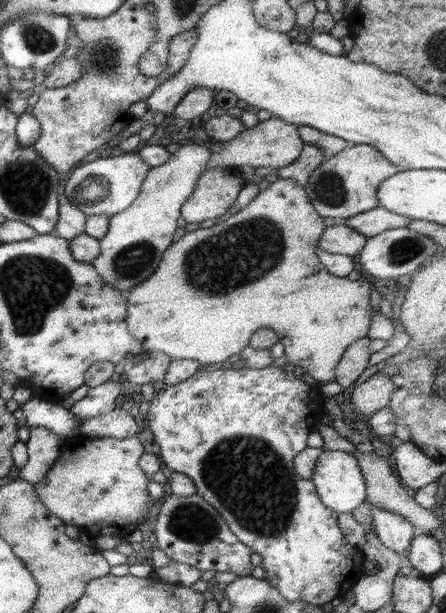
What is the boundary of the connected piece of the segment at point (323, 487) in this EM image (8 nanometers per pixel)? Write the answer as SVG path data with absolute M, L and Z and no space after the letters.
M322 450L316 459L314 473L309 479L322 504L335 513L350 513L366 500L365 483L358 467L358 461L349 452Z

